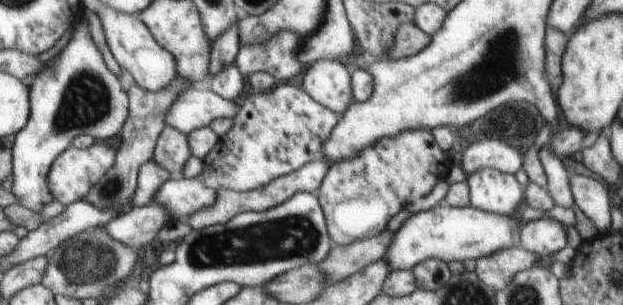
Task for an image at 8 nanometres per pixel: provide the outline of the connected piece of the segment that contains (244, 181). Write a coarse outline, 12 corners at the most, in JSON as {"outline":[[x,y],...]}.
{"outline":[[281,82],[243,102],[202,158],[245,192],[320,158],[338,116]]}

